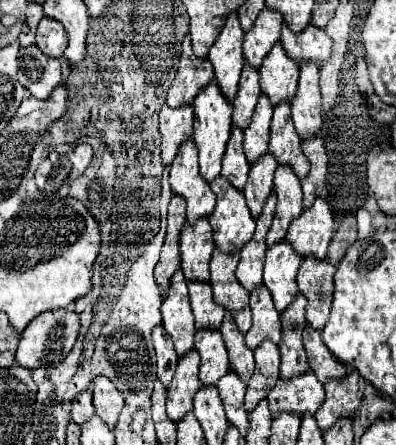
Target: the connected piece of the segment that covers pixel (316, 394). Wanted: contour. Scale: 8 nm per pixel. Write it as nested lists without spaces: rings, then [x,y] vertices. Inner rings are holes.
[[[309,370],[301,376],[279,380],[275,388],[269,392],[267,402],[269,410],[275,412],[311,412],[315,414],[321,402],[325,400],[323,384],[317,380],[317,376]]]

